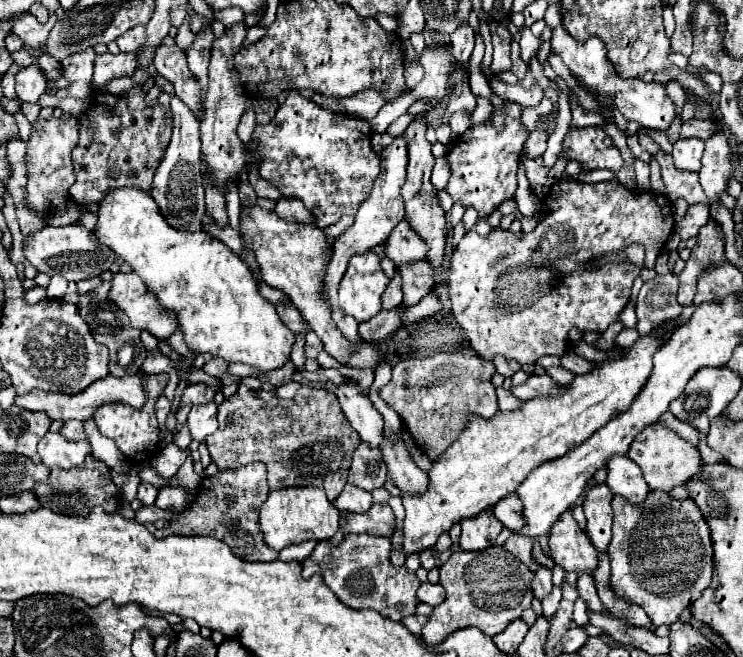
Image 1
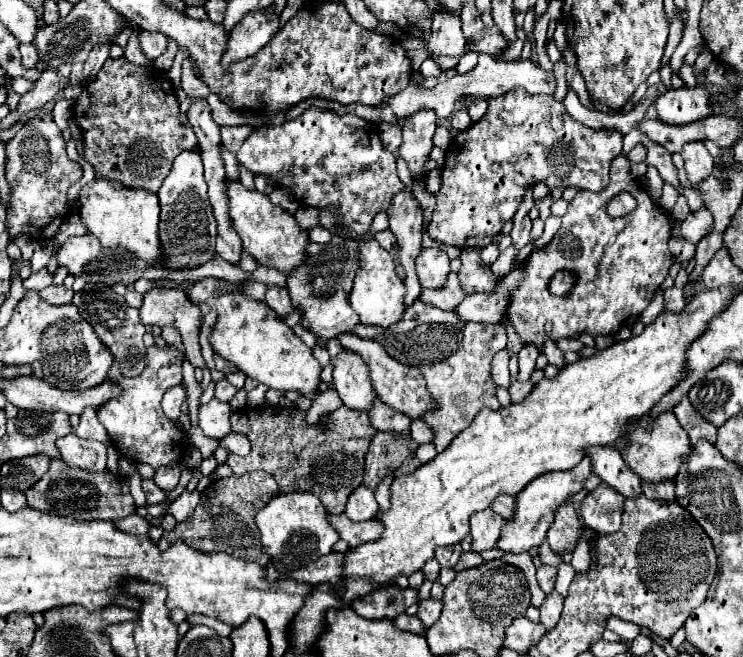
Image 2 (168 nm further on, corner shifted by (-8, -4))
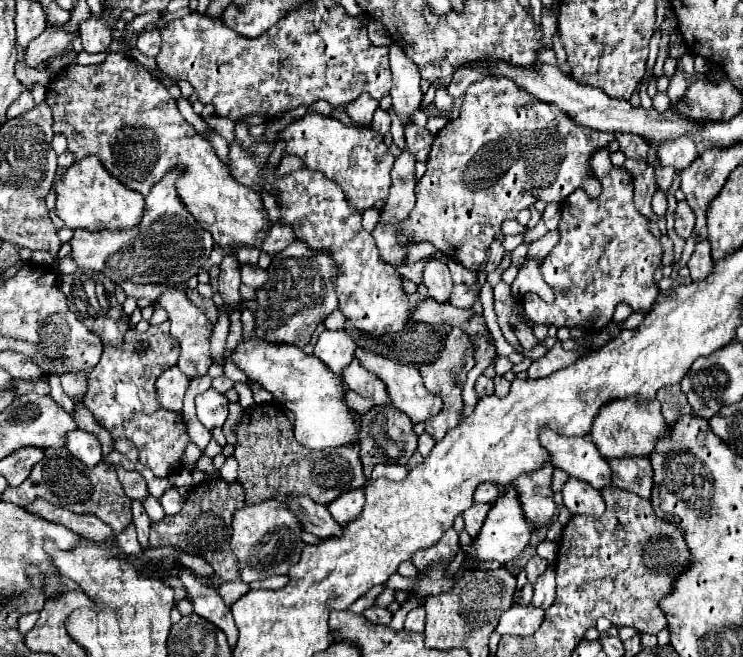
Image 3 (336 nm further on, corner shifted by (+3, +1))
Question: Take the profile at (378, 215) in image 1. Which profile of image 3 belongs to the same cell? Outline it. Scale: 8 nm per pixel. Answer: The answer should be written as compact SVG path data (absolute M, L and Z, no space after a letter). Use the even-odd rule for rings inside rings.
M294 241L272 257L268 279L256 289L256 339L268 343L288 343L304 349L322 319L338 307L334 291L336 265L332 263L332 257L316 255L316 251L308 251L304 245L302 253L304 255L300 257L300 243Z

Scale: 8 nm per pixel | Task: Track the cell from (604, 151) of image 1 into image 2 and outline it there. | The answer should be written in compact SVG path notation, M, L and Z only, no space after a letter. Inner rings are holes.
M515 88L499 98L489 98L487 114L471 124L467 130L459 132L445 154L443 164L443 186L437 192L437 208L429 226L433 240L447 246L487 246L501 232L503 222L511 220L529 184L543 180L549 188L555 186L577 186L591 192L601 192L609 184L609 166L621 154L623 134L617 130L593 130L579 122L573 122L561 102L553 96L539 94L531 96L523 88Z

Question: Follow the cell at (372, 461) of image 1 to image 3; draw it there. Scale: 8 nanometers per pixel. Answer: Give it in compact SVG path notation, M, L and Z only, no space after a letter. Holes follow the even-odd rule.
M392 403L384 405L374 405L364 417L362 417L362 431L360 431L360 459L364 465L364 475L366 479L372 473L372 467L378 463L388 463L388 465L406 465L412 453L416 451L416 433L414 433L414 423L404 415L402 411L396 411Z

